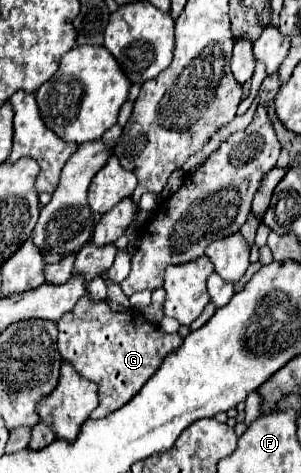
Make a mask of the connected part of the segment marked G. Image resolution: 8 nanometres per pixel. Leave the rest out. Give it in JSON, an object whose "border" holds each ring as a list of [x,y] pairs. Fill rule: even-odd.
{"border":[[[89,290],[79,298],[75,308],[57,322],[57,328],[59,328],[57,344],[59,344],[61,358],[67,364],[71,364],[83,378],[97,384],[97,388],[99,388],[99,406],[91,412],[91,418],[105,418],[107,414],[125,406],[145,386],[145,382],[155,374],[155,370],[161,366],[163,358],[169,352],[177,350],[183,342],[183,338],[179,334],[167,334],[157,324],[147,322],[139,310],[127,310],[127,312],[109,310],[107,300],[93,300]]]}

